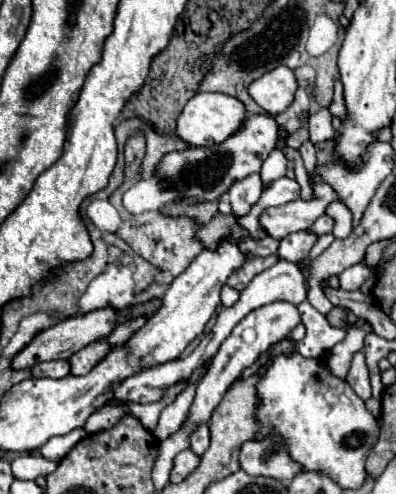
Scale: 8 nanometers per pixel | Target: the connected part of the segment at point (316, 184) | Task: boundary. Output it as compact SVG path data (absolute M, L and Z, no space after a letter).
M306 141L300 147L300 155L304 159L306 171L310 173L314 197L308 201L298 199L298 201L286 203L282 207L270 207L270 211L266 211L266 215L262 215L262 227L266 227L266 233L274 239L284 239L286 235L290 235L294 231L310 229L314 225L314 221L326 211L326 207L330 203L338 201L338 193L326 181L322 181L322 177L318 177L312 167L312 159L316 159L316 151L310 141Z

